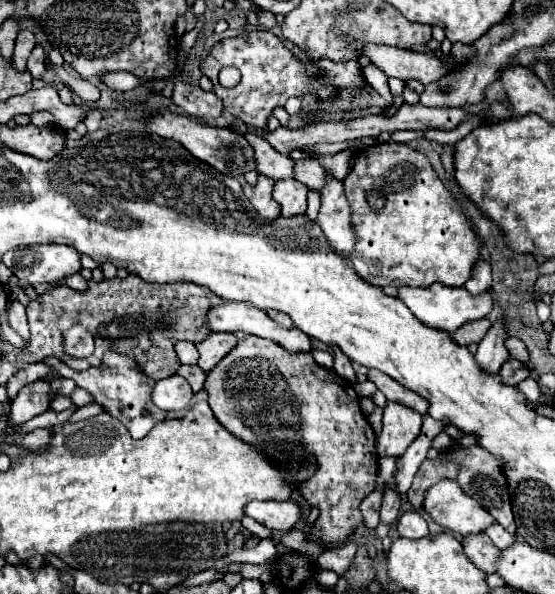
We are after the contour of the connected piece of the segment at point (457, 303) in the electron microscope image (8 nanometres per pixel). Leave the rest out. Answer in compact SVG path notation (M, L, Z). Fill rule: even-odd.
M434 282L428 288L400 286L398 288L398 298L410 308L410 312L424 326L436 328L436 330L442 330L442 332L450 332L450 334L470 320L478 320L478 318L488 316L488 312L492 310L492 296L488 292L480 294L480 296L470 296L466 288L450 288L450 286L442 286L440 282Z

